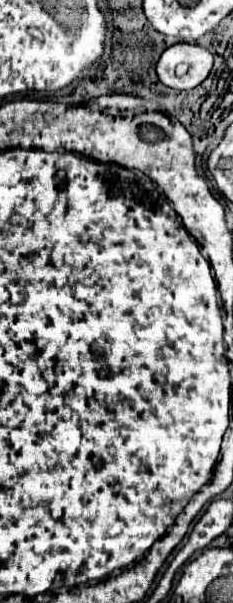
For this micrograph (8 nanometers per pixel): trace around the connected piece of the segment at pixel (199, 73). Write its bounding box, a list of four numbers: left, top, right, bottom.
[156,44,212,90]

